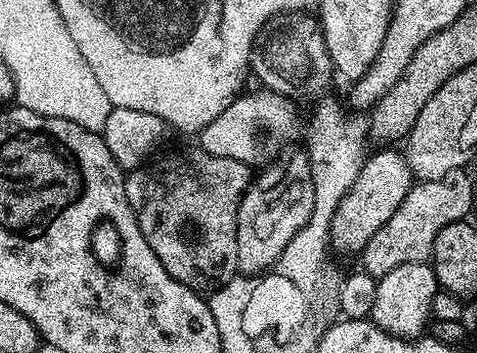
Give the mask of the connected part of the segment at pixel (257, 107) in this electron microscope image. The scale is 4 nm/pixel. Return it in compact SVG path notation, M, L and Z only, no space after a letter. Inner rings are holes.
M268 88L260 89L237 96L233 103L230 103L217 118L213 118L208 126L198 133L197 142L203 152L251 164L259 152L255 127L263 132L285 136L298 126L299 116L290 97ZM263 112L275 112L275 120L271 120L271 116L263 116Z

